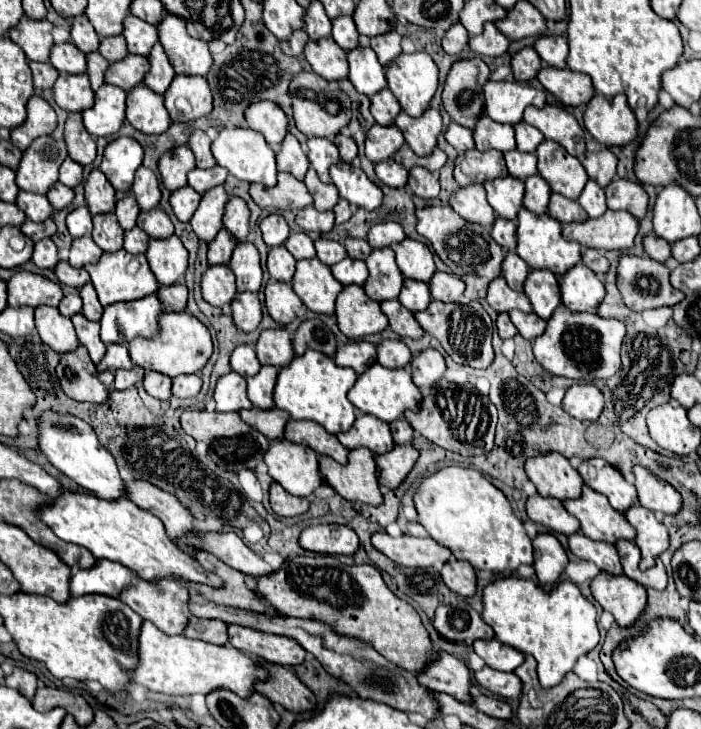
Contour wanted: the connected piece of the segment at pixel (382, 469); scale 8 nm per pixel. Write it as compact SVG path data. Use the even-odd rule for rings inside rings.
M395 445L391 453L375 455L377 481L387 489L395 489L401 485L405 475L411 471L419 457L419 451L413 445Z

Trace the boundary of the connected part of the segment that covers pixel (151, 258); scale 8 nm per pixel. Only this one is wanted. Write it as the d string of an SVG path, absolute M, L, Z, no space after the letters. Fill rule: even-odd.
M175 235L169 239L151 239L145 255L159 285L173 285L187 271L189 253Z

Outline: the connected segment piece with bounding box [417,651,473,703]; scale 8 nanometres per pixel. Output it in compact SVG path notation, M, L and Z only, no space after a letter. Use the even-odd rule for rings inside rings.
M439 651L437 661L433 661L417 677L419 677L421 685L425 685L431 691L447 693L463 703L471 703L471 699L473 699L469 693L471 677L469 677L469 669L467 669L465 661L459 661L459 659L451 657L449 653Z

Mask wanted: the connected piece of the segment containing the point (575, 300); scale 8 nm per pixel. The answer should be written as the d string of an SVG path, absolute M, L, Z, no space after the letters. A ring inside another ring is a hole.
M583 263L573 265L569 273L559 277L561 303L573 311L595 311L605 297L605 285Z

